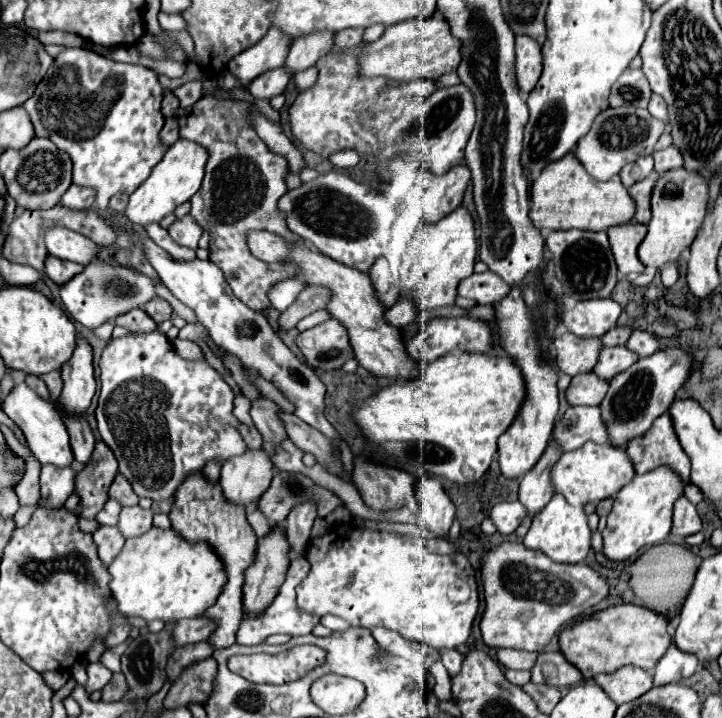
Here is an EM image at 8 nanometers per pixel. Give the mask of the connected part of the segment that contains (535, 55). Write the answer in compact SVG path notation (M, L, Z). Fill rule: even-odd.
M524 35L516 37L514 71L516 71L516 85L520 93L530 93L538 83L542 73L540 61L542 61L540 45L530 37L524 37Z

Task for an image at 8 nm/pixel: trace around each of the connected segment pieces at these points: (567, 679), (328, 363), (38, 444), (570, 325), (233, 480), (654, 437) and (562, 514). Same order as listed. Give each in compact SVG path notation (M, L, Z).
M540 653L532 667L532 683L544 683L554 687L572 687L584 683L584 675L578 667L568 663L562 653Z
M328 319L300 333L296 345L312 369L340 369L348 361L348 355L352 357L348 333L336 319Z
M22 381L22 383L14 385L14 389L6 395L6 399L2 403L2 411L22 429L22 433L28 441L28 447L32 449L32 453L36 455L36 459L42 465L46 465L46 463L52 463L56 467L72 465L74 455L70 449L70 435L64 427L60 413L56 411L56 407L50 401L36 395L36 391L30 391L30 387Z
M614 299L578 301L572 309L562 313L566 329L578 337L602 339L618 321L620 305Z
M248 449L244 455L228 459L222 465L220 475L224 499L232 505L242 507L258 501L260 495L264 495L264 491L270 487L272 469L274 465L272 461L268 461L268 455L262 449Z
M668 413L660 415L660 419L652 423L646 435L642 435L640 439L632 439L626 447L626 453L638 475L652 471L652 467L664 465L678 473L682 483L690 483L690 459L688 455L684 455L684 449L676 439Z
M554 495L550 503L532 519L524 545L528 549L540 549L556 563L582 563L590 551L590 527L584 509L568 505L562 495Z

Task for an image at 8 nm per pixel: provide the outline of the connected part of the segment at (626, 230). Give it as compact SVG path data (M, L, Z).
M622 223L622 227L610 227L608 237L610 237L610 247L618 265L618 271L622 275L638 273L644 271L644 265L640 263L636 249L646 237L646 225L644 223Z

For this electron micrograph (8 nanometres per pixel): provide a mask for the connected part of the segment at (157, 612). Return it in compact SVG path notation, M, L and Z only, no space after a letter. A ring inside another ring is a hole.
M152 527L148 533L144 533L140 537L128 539L126 545L122 547L120 555L108 567L108 573L112 575L110 589L112 589L112 595L114 595L122 615L140 617L144 621L160 619L164 623L200 617L216 601L216 597L222 591L224 579L226 579L224 567L222 567L218 555L214 555L214 551L210 551L206 547L206 543L192 545L192 543L186 543L178 533L174 533L174 529L162 531L156 527Z

